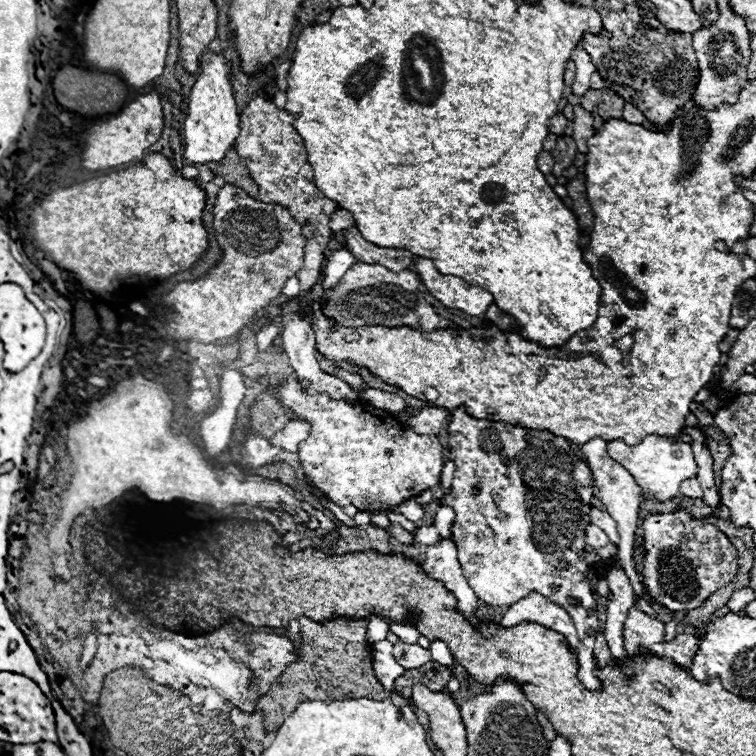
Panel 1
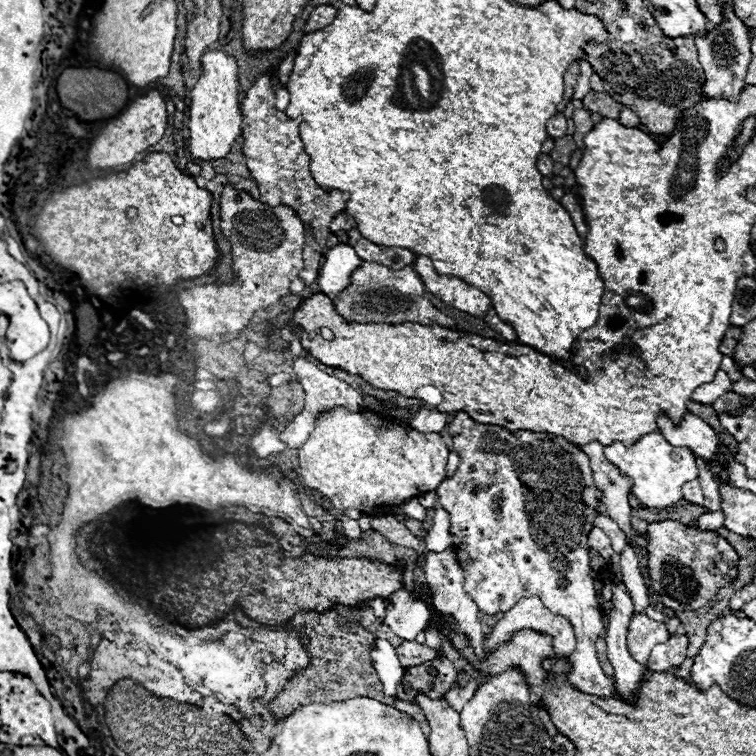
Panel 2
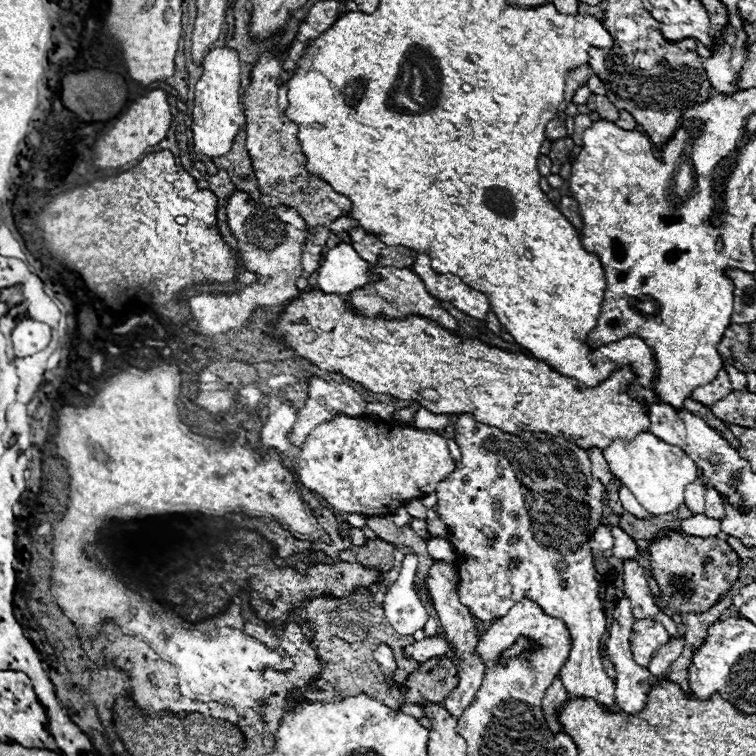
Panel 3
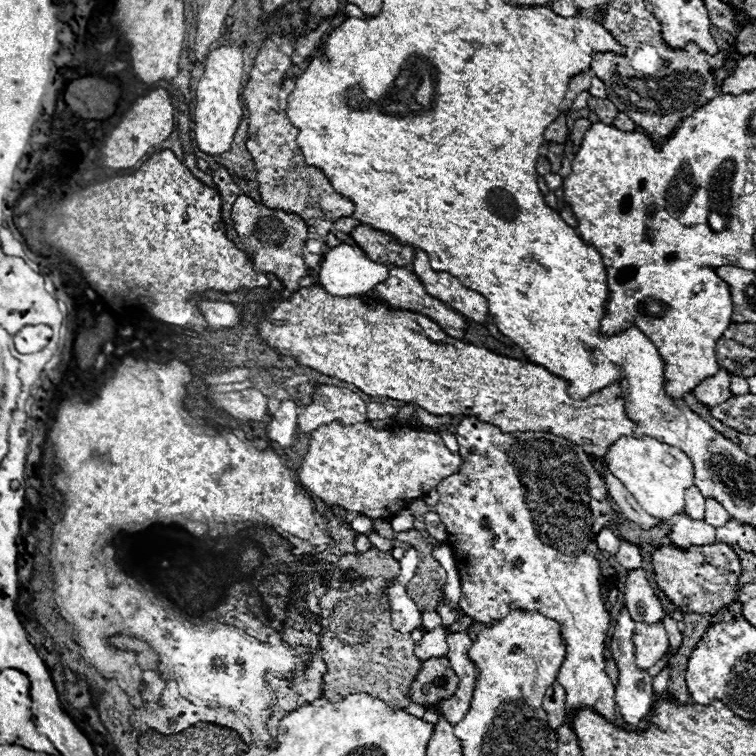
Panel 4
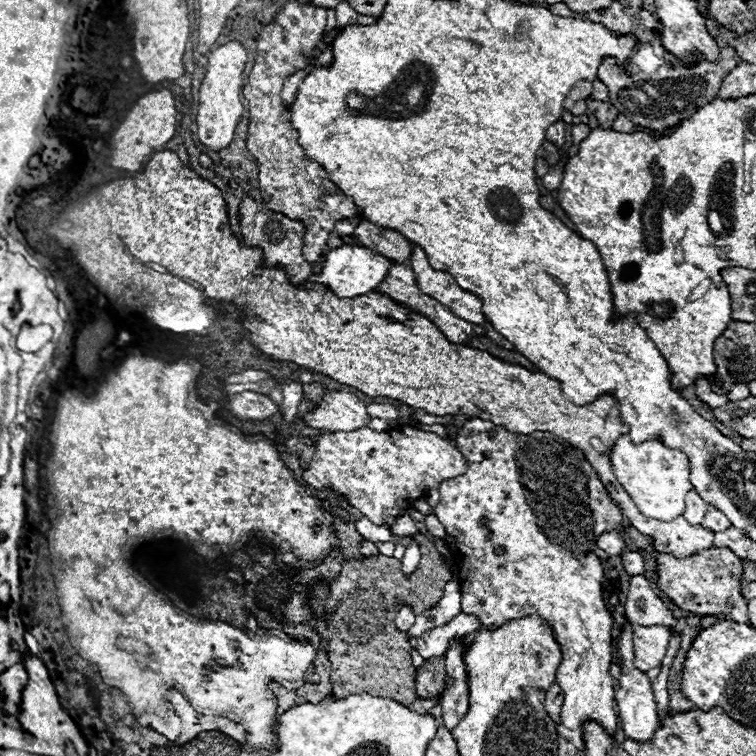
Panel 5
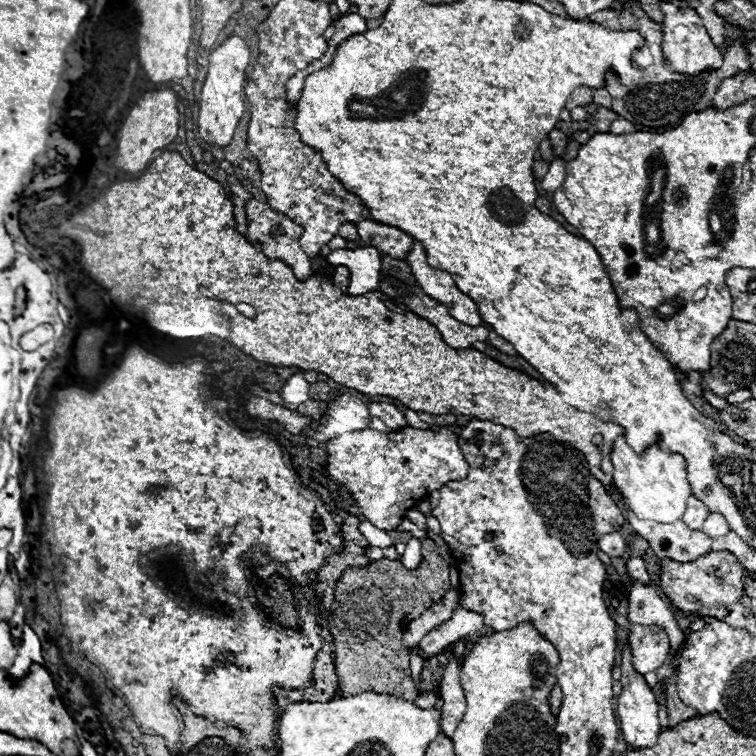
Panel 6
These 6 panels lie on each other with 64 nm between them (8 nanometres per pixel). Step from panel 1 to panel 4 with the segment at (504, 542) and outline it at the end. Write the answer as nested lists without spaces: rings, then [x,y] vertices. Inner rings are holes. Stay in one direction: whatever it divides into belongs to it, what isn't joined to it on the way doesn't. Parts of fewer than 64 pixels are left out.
[[[462,418],[462,422],[458,424],[458,444],[460,444],[460,456],[462,456],[462,472],[456,472],[454,476],[448,476],[446,480],[442,480],[442,484],[438,484],[438,504],[436,504],[436,514],[440,516],[440,520],[444,522],[446,530],[448,530],[448,544],[452,546],[458,564],[460,580],[462,580],[462,596],[460,596],[460,608],[472,616],[476,622],[484,622],[484,624],[492,624],[498,622],[500,618],[508,616],[510,610],[514,608],[522,608],[522,610],[536,610],[548,618],[554,618],[560,628],[562,628],[562,636],[566,640],[566,660],[560,666],[558,672],[558,682],[562,684],[562,688],[566,690],[566,712],[572,712],[580,706],[590,706],[594,708],[598,714],[602,714],[606,720],[614,722],[616,720],[616,702],[614,702],[614,684],[606,674],[606,656],[604,656],[604,642],[606,642],[606,634],[610,630],[610,614],[606,612],[602,598],[600,598],[600,566],[596,560],[596,548],[592,548],[590,544],[594,542],[596,534],[606,528],[606,524],[614,518],[614,510],[610,508],[608,498],[608,488],[606,482],[594,472],[594,464],[588,458],[588,454],[572,444],[570,440],[564,440],[560,436],[554,436],[550,432],[522,432],[522,434],[506,434],[502,430],[498,430],[496,426],[488,424],[488,422],[480,422],[478,418]]]

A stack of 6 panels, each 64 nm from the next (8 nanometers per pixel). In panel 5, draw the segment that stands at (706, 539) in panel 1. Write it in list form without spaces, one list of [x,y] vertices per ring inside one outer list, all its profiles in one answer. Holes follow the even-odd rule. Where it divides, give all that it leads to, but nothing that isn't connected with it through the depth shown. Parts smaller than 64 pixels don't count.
[[[706,548],[702,552],[696,552],[694,556],[688,556],[688,558],[676,558],[674,554],[656,554],[656,570],[658,570],[658,588],[682,610],[688,610],[692,614],[698,614],[698,616],[716,616],[716,614],[724,614],[726,620],[732,620],[732,622],[746,622],[750,624],[748,620],[748,614],[746,614],[746,600],[740,592],[742,584],[740,584],[740,578],[742,578],[742,560],[738,560],[738,556],[734,556],[734,552],[730,552],[730,548]]]

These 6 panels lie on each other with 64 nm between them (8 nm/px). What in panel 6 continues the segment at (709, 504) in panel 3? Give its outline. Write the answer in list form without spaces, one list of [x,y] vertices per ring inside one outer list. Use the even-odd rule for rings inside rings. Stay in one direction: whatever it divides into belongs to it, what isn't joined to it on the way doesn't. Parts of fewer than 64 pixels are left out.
[[[710,512],[708,518],[706,518],[706,524],[704,524],[702,532],[708,532],[710,538],[718,538],[718,536],[724,536],[728,532],[728,524],[726,524],[726,520],[724,520],[722,514]]]

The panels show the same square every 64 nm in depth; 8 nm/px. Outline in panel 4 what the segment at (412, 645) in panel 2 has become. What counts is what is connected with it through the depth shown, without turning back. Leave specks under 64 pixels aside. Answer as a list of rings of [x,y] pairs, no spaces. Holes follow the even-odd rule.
[[[436,628],[432,632],[424,632],[422,640],[414,644],[414,656],[418,656],[422,662],[428,658],[442,658],[448,652],[446,644],[446,628]]]

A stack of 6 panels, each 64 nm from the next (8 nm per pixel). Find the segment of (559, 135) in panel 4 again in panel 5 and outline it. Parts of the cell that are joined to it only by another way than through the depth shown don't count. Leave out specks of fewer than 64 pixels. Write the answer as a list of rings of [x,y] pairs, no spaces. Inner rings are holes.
[[[560,118],[558,122],[554,122],[554,124],[546,130],[546,140],[552,142],[552,144],[556,144],[558,148],[562,148],[562,146],[564,146],[564,134],[566,134],[566,124],[564,124],[564,120]]]

